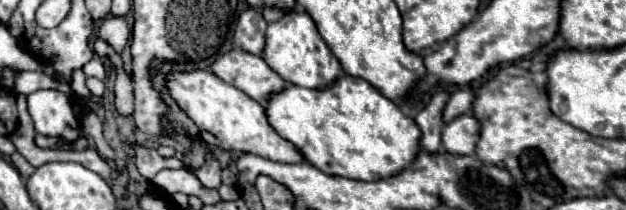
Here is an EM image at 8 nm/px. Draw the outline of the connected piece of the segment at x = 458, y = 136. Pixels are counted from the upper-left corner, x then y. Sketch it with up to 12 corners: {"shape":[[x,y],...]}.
{"shape":[[461,115],[443,127],[451,155],[473,155],[479,123]]}

